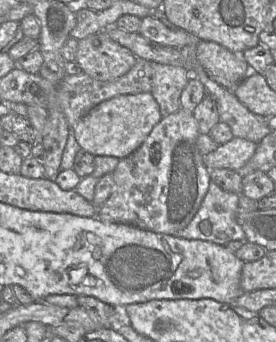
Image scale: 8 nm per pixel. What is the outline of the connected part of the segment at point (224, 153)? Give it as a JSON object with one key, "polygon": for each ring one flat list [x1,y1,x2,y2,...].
{"polygon":[[233,137,225,144,204,156,208,169,225,168,235,171,245,170,248,161,254,155,258,144,238,137]]}

